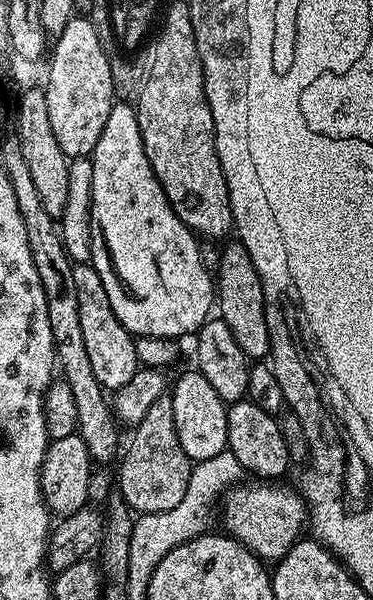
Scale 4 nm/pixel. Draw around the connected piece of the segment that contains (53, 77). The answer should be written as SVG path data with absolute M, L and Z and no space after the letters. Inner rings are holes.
M89 16L70 18L62 34L53 42L49 57L50 70L46 73L44 88L48 99L48 119L52 122L56 143L60 143L60 151L64 151L67 159L89 157L96 147L96 139L100 139L100 131L104 131L108 111L112 111L116 104L112 71Z

